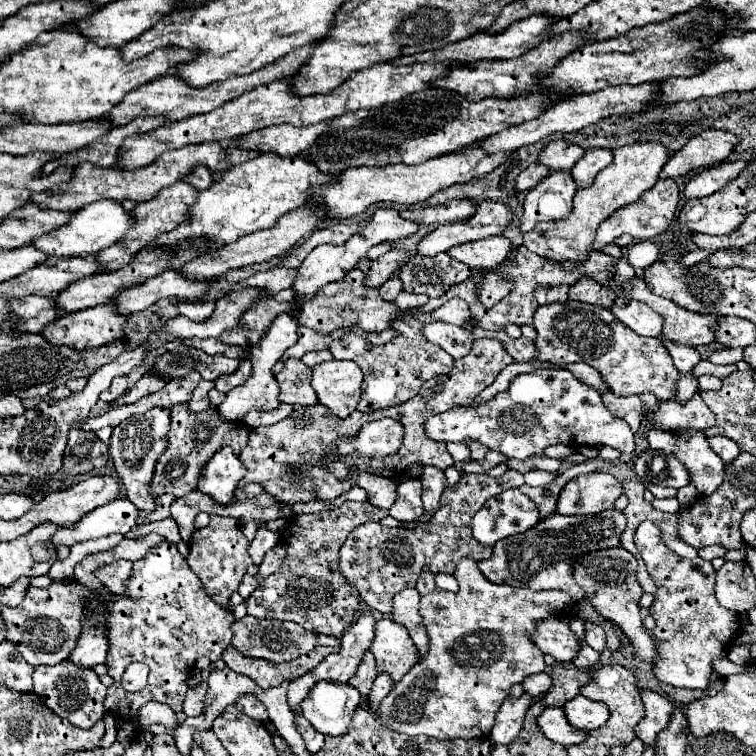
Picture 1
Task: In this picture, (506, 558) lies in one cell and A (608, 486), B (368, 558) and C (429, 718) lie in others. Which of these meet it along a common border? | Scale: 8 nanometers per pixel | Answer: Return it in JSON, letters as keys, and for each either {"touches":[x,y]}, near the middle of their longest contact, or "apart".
{"A":{"touches":[584,514]},"B":{"touches":[487,556]},"C":{"touches":[522,587]}}

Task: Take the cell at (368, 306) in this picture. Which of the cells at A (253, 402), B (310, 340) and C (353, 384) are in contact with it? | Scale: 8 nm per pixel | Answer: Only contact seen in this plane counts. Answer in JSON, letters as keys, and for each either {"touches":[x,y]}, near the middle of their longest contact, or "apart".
{"A":{"touches":[297,318]},"B":{"touches":[321,331]},"C":"apart"}

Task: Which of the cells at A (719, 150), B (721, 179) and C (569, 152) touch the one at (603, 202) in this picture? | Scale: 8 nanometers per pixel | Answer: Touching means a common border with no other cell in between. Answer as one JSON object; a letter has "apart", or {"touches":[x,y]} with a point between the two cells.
{"A":{"touches":[663,166]},"B":"apart","C":"apart"}

